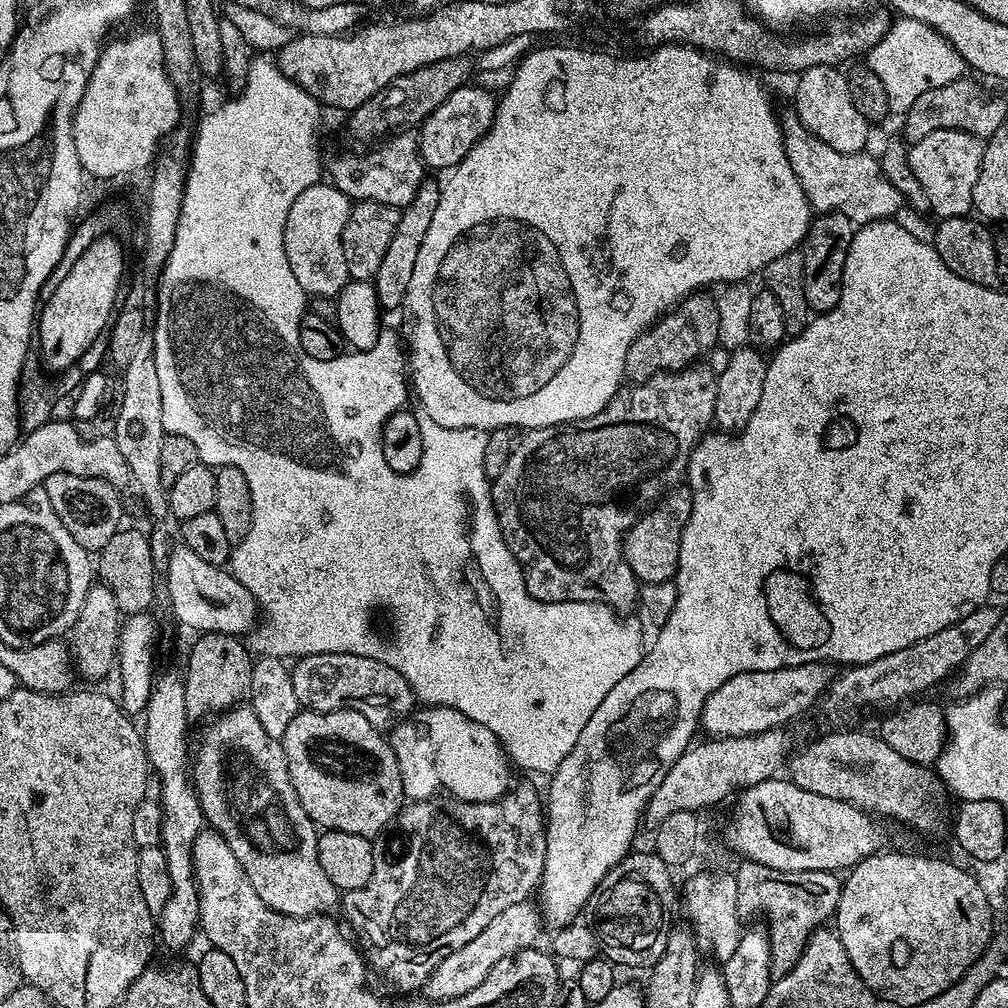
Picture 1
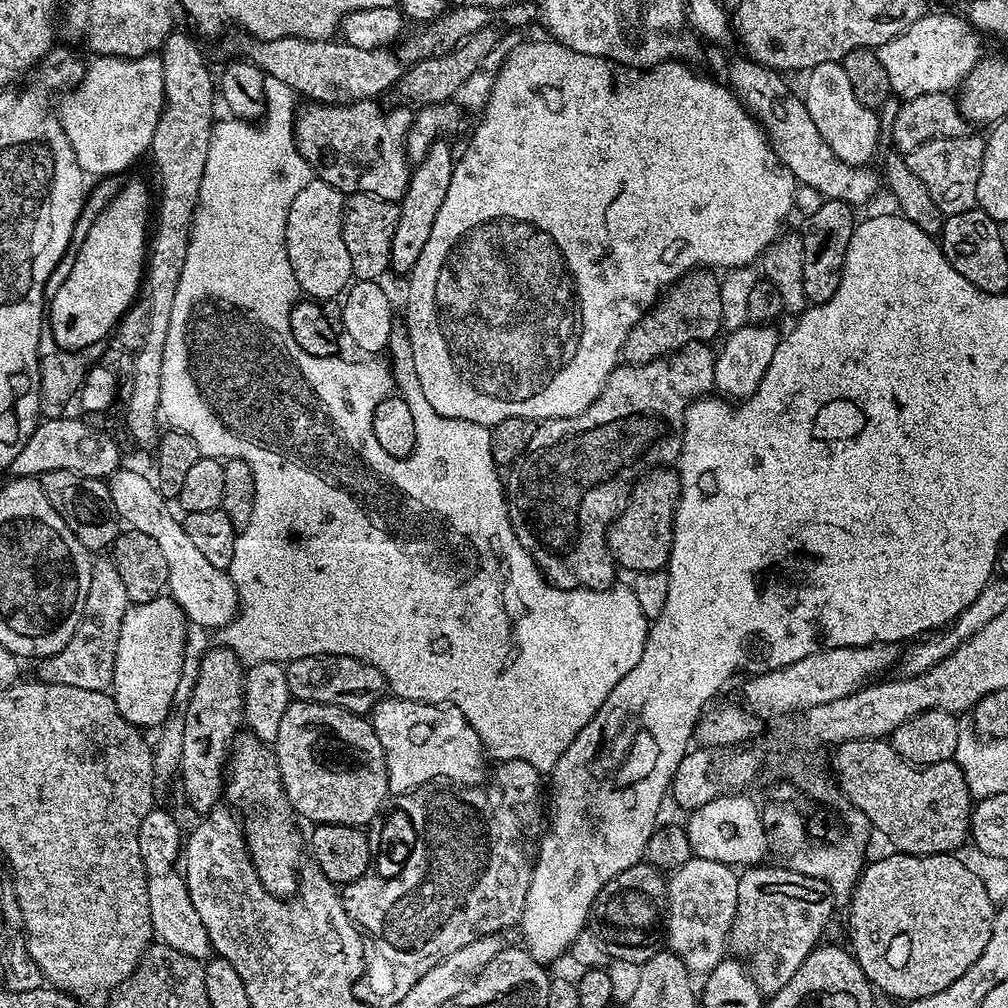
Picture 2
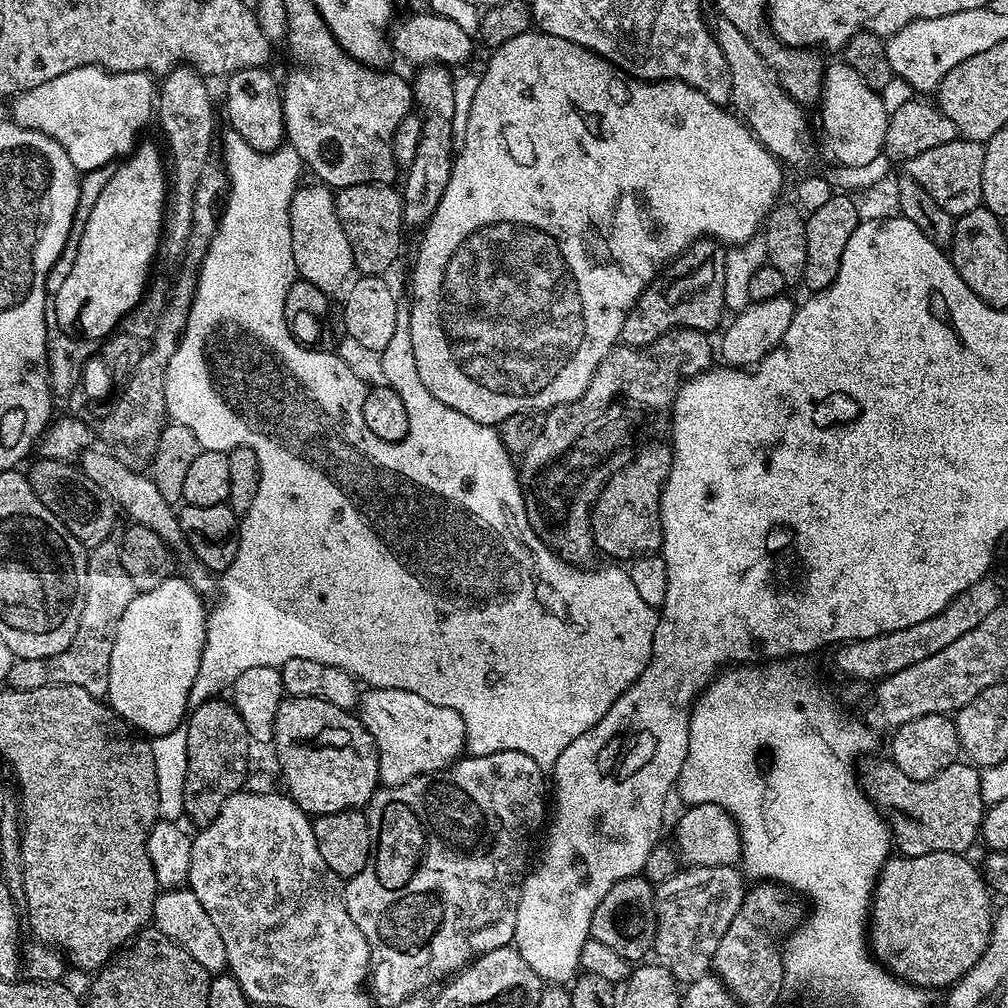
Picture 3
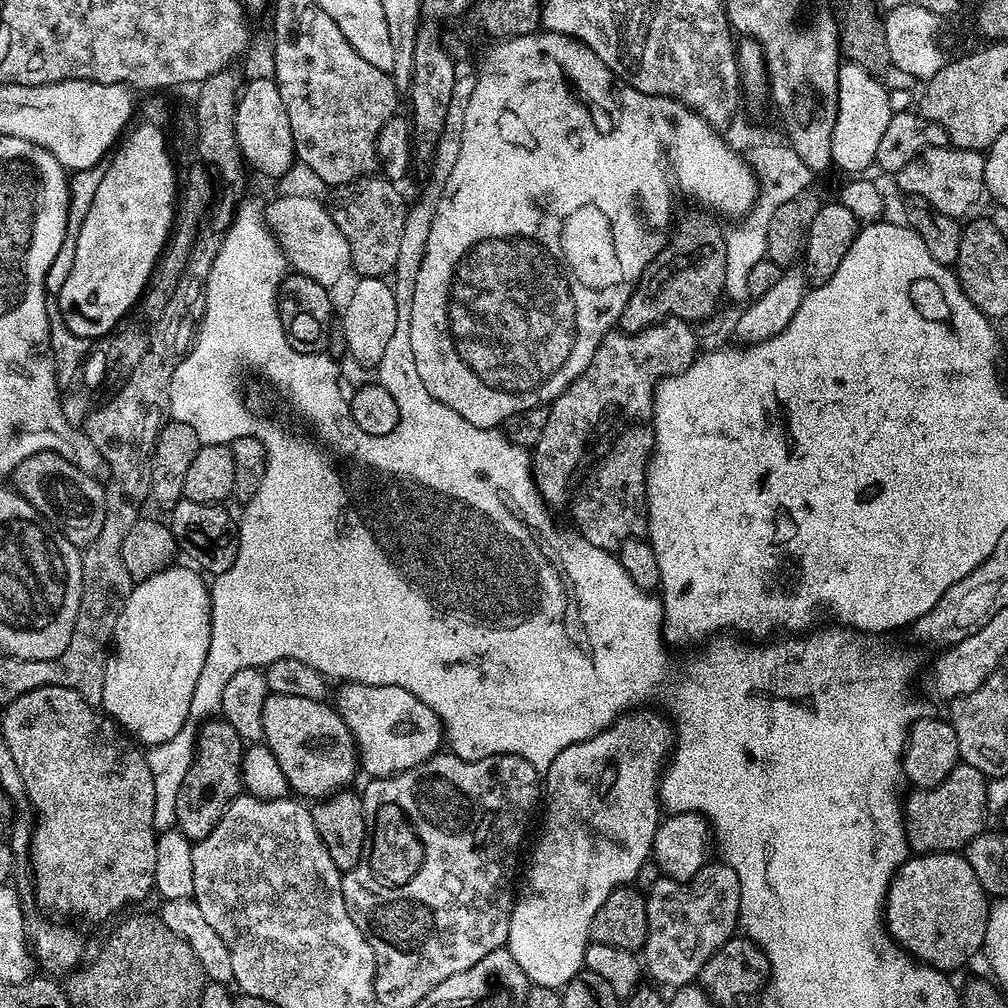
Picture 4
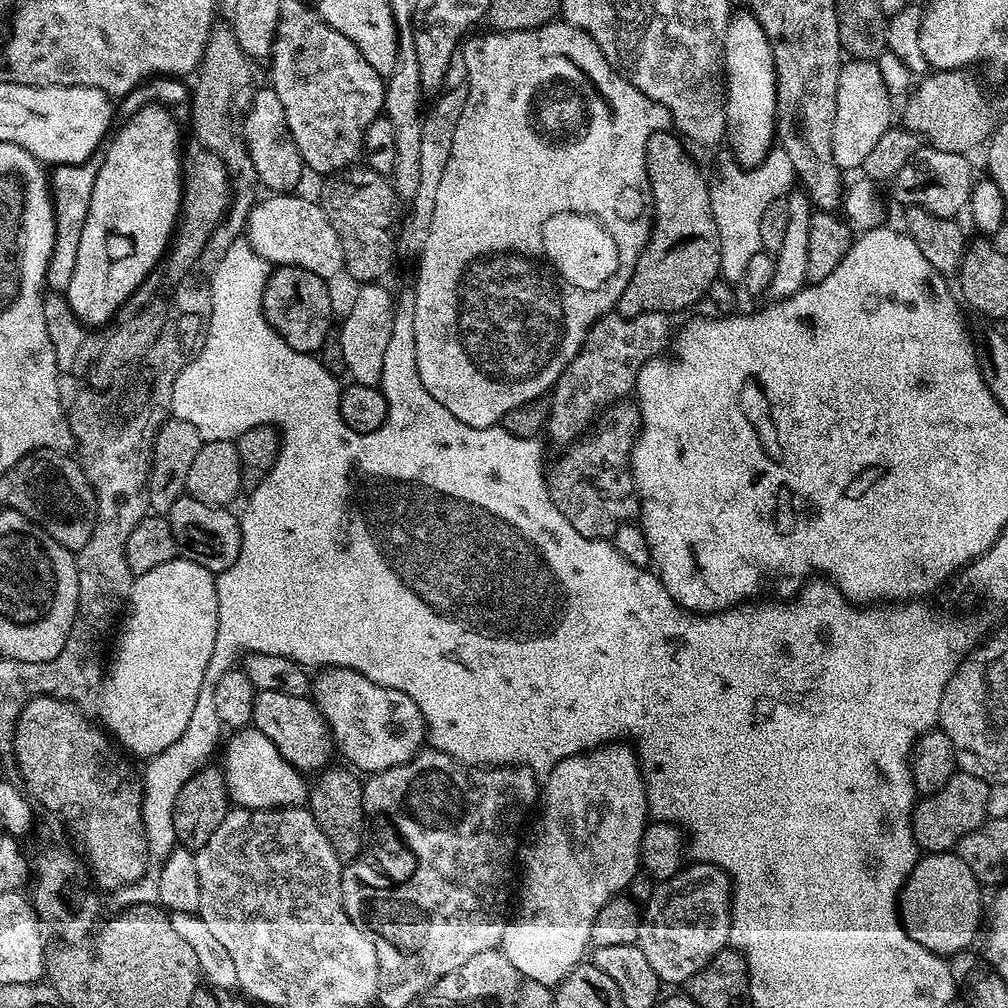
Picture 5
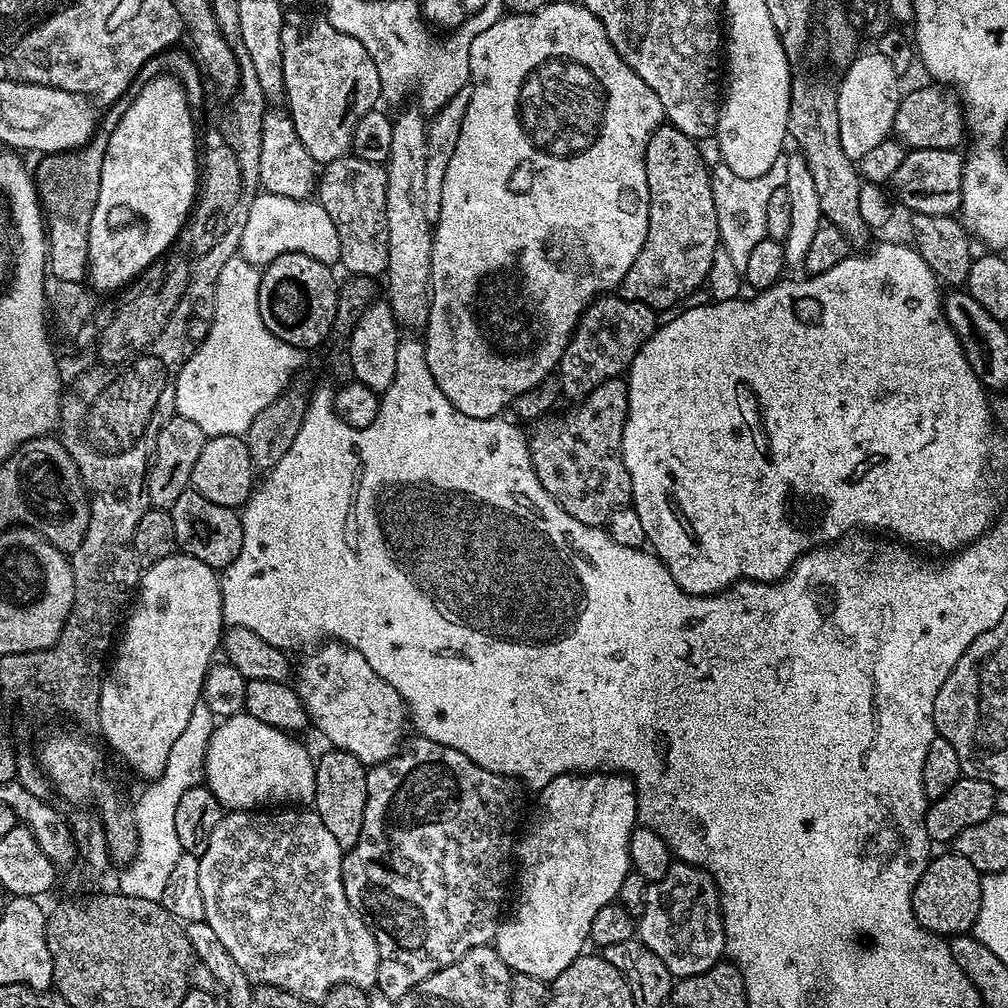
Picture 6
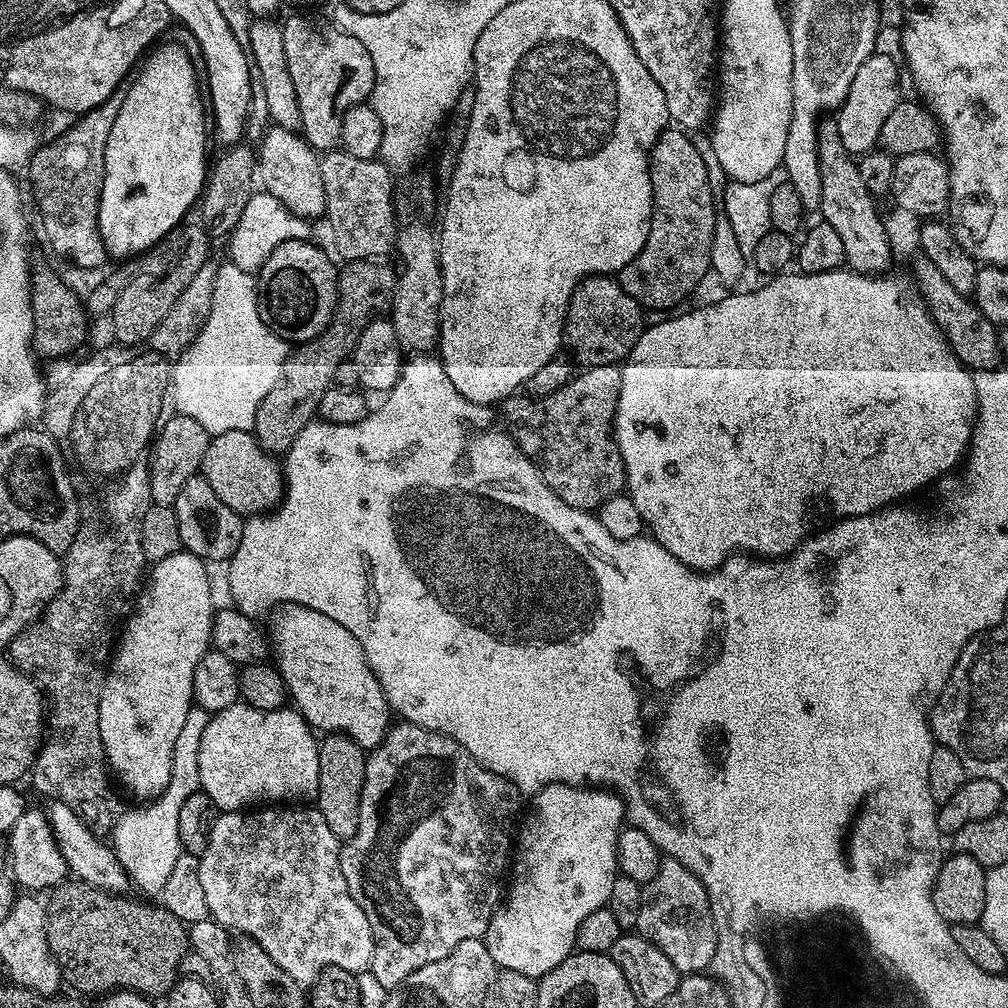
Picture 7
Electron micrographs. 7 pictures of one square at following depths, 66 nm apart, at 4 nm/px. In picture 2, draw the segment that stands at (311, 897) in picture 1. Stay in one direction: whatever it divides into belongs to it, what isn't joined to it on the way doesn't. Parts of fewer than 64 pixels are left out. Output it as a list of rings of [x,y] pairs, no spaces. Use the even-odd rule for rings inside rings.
[[[237,735],[226,764],[224,796],[242,821],[248,857],[262,886],[274,896],[291,897],[298,887],[300,859],[306,856],[306,836],[300,833],[301,825],[284,789],[275,751],[254,735]]]

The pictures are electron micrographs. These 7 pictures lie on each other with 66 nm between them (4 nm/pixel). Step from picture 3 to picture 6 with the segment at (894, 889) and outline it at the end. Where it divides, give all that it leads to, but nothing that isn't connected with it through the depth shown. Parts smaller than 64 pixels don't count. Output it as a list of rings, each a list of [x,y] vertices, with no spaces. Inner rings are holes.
[[[955,854],[933,855],[912,895],[912,915],[929,932],[945,938],[971,933],[980,909],[982,873],[966,858]]]

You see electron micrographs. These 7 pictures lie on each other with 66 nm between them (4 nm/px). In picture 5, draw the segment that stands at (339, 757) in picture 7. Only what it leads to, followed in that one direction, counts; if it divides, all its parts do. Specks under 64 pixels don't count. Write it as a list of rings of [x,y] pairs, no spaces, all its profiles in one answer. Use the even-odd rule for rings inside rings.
[[[329,767],[315,777],[308,793],[307,807],[318,822],[326,842],[334,846],[334,854],[342,862],[354,860],[366,843],[364,818],[364,786],[361,777],[351,767]]]

